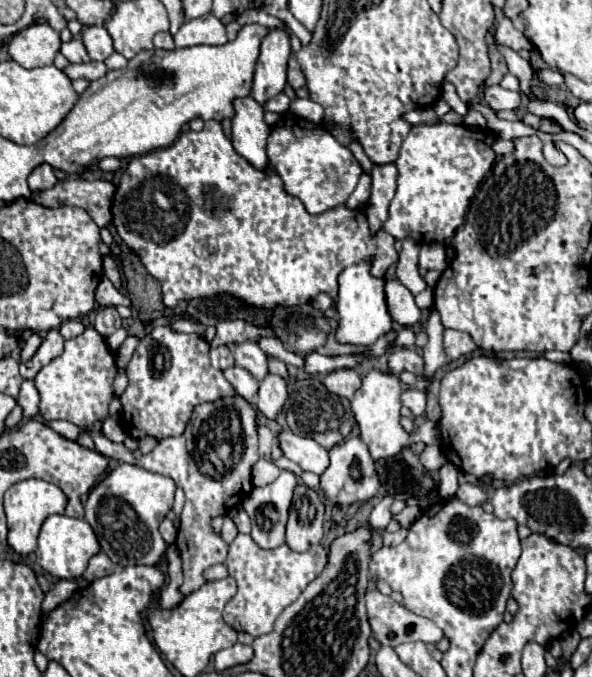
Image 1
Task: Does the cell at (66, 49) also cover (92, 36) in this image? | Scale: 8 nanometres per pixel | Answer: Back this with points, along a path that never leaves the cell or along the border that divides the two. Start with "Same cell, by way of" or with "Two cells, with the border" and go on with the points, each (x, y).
Two cells, with the border (80, 38), (84, 42), (84, 45), (88, 50), (88, 55), (90, 56), (91, 60)

